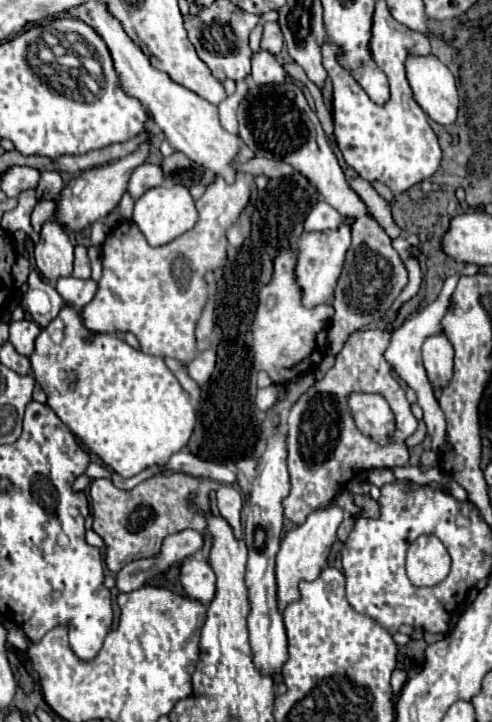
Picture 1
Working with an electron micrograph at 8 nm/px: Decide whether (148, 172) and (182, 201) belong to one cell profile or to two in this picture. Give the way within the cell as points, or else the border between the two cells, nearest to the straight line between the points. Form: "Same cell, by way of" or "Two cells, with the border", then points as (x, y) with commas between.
Two cells, with the border (136, 200), (139, 197), (142, 197), (143, 193), (146, 193), (149, 189), (152, 189), (153, 187), (160, 187), (161, 185), (166, 184)

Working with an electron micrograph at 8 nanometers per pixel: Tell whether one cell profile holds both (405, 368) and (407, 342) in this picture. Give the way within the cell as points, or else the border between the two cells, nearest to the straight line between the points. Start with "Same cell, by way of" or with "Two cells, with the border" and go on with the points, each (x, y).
Same cell, by way of (409, 355)

